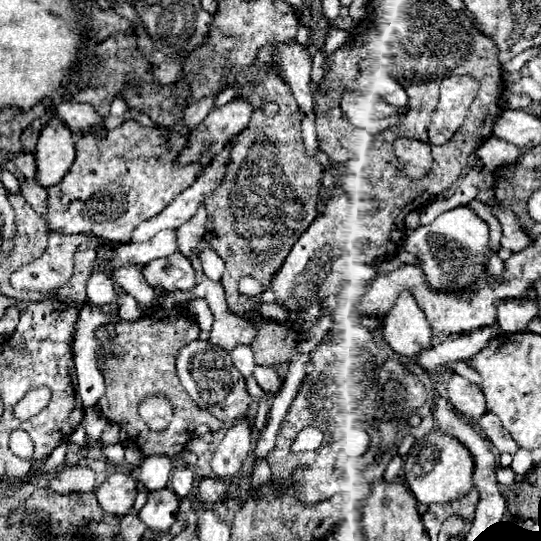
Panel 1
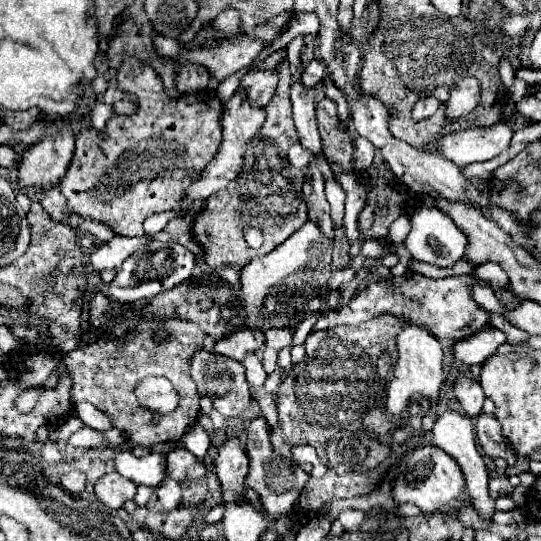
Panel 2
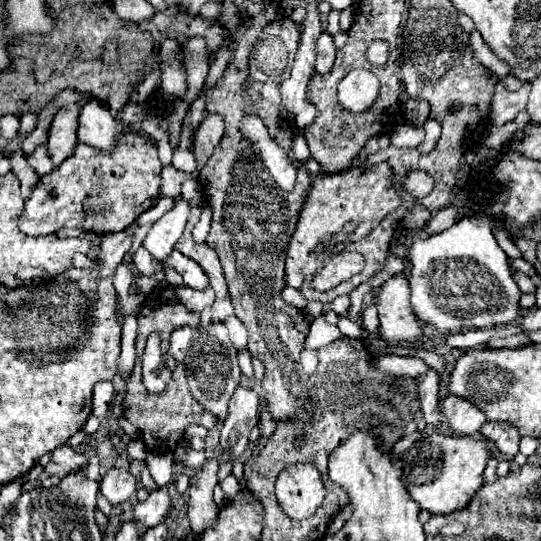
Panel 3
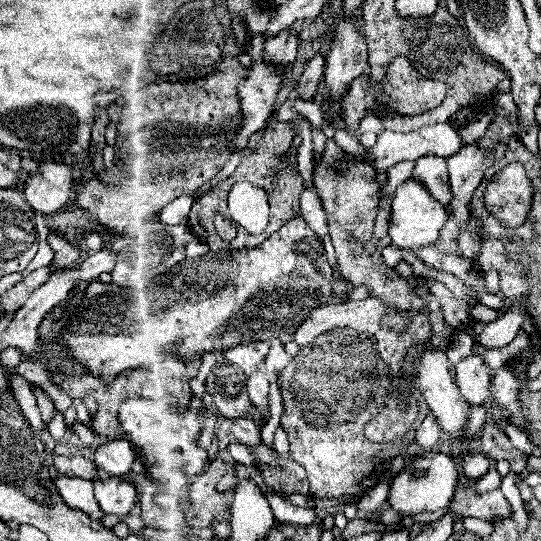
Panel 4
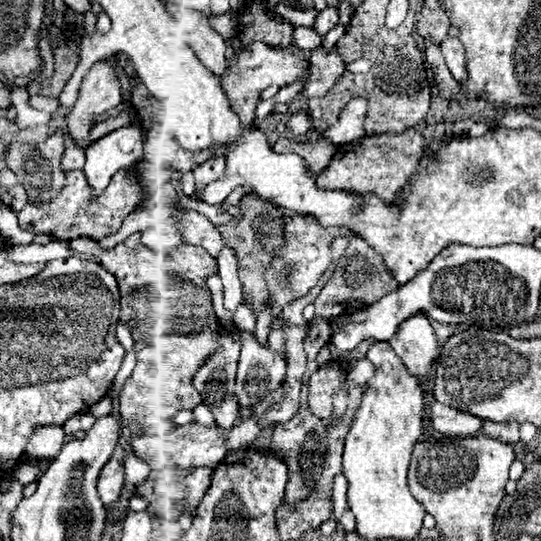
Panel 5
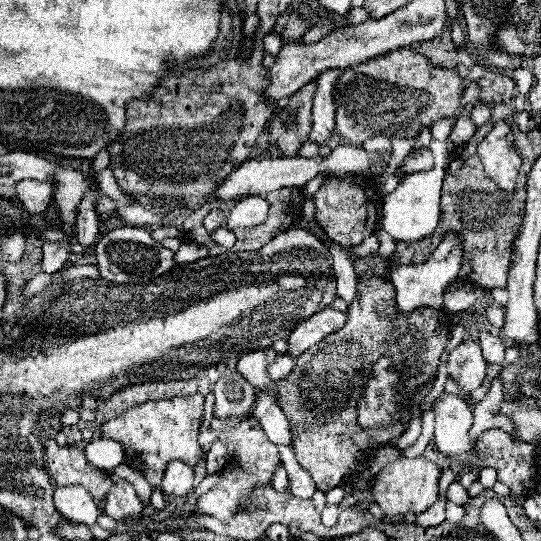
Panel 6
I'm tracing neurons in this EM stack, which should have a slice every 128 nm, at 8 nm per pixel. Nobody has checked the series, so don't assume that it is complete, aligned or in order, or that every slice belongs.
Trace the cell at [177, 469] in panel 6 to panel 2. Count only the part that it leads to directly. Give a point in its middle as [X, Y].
[167, 497]

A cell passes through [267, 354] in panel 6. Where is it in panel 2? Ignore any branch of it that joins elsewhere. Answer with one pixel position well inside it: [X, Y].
[249, 342]

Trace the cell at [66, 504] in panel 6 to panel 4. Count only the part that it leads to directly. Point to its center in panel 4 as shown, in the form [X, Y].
[77, 494]

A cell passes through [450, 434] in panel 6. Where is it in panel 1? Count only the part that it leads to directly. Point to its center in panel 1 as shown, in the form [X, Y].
[407, 331]

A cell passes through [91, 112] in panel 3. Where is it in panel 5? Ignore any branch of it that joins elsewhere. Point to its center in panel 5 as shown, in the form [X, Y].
[123, 148]

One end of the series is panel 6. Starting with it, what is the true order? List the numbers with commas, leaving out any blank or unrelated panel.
6, 4, 2, 1, 3, 5

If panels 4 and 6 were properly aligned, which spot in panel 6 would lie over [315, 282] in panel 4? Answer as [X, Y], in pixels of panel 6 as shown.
[316, 285]

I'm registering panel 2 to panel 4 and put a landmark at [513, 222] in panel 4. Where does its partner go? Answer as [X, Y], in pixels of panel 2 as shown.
[511, 227]

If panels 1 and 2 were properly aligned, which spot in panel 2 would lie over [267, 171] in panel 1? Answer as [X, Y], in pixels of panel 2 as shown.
[268, 164]

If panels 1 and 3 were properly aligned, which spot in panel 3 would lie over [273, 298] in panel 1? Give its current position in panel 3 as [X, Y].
[267, 291]

